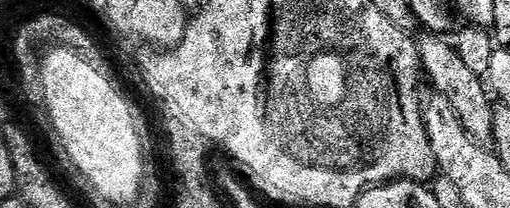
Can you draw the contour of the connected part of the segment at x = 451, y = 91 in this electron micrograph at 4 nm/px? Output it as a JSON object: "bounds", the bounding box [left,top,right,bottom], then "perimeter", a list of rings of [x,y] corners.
{"bounds":[416,34,493,146],"perimeter":[[[422,34],[422,37],[417,37],[416,40],[417,46],[418,46],[418,59],[420,61],[420,68],[423,73],[426,72],[428,75],[430,75],[430,80],[432,83],[434,83],[434,88],[433,91],[437,93],[437,95],[443,96],[448,100],[450,105],[452,106],[452,110],[456,112],[458,115],[458,118],[462,125],[464,126],[464,130],[472,139],[475,140],[477,144],[486,146],[489,145],[492,141],[492,114],[493,114],[493,109],[492,109],[492,100],[491,97],[489,96],[490,100],[488,97],[486,97],[486,94],[488,95],[488,88],[487,85],[484,83],[483,77],[477,76],[476,74],[472,74],[472,70],[468,70],[468,66],[464,66],[464,61],[460,59],[460,54],[456,54],[456,50],[454,49],[453,43],[449,39],[443,38],[441,35],[438,34]]]}

